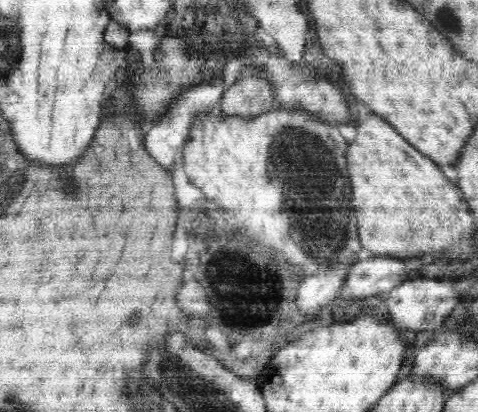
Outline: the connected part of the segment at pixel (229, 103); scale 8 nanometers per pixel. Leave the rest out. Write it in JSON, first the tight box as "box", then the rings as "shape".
{"box":[218,66,274,120],"shape":[[[242,66],[237,80],[222,95],[218,110],[222,116],[240,116],[251,120],[274,108],[272,84],[264,79],[264,72],[254,72]]]}

